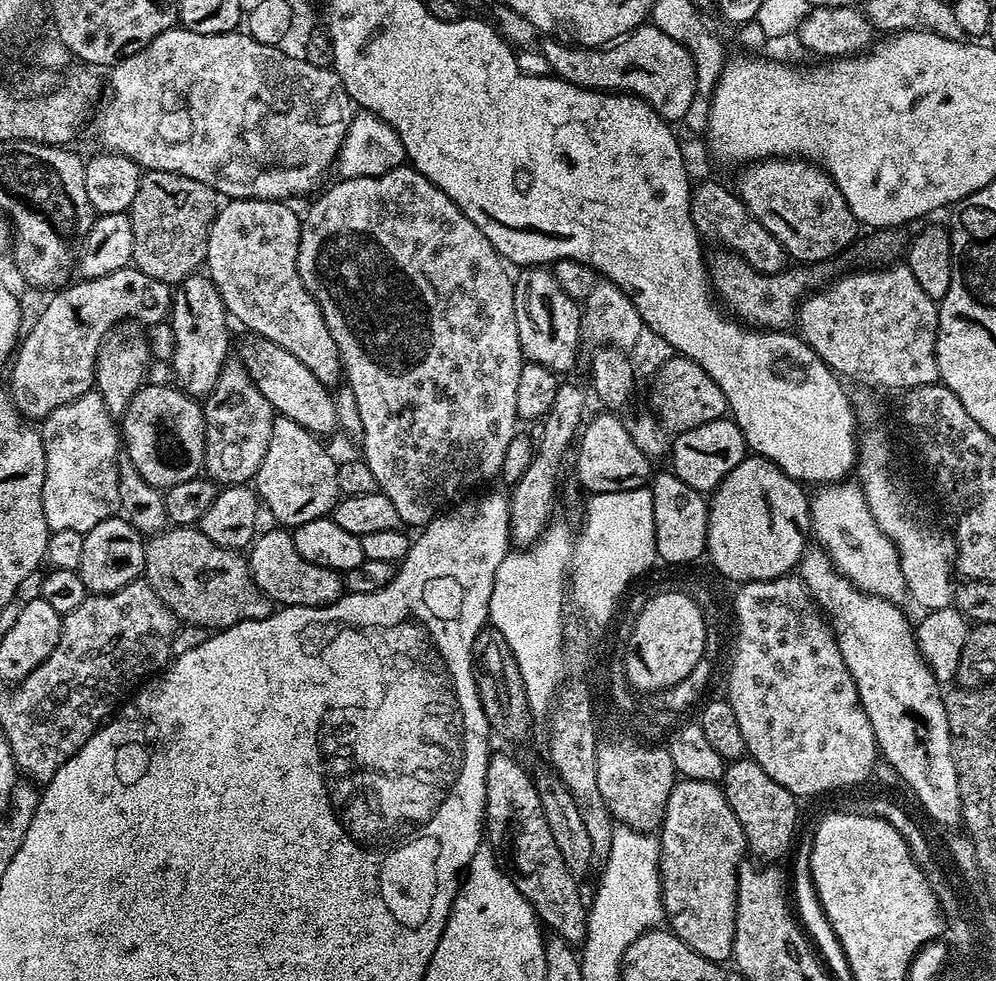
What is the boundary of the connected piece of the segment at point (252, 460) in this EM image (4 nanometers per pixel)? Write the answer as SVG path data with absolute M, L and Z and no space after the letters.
M242 366L225 367L220 380L203 401L204 409L204 467L203 471L220 486L244 486L255 477L256 471L262 466L262 458L266 458L266 450L270 446L270 434L274 410L270 402L258 390L252 376Z

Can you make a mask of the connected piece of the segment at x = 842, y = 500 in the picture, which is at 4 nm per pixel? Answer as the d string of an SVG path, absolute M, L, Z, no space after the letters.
M837 482L817 487L810 496L811 531L826 549L828 557L855 588L880 596L883 600L900 602L906 596L906 585L900 556L892 539L878 526L859 483Z

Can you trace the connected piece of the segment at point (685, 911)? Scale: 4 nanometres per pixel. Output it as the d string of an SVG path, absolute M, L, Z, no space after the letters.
M677 779L658 839L660 897L667 927L702 958L727 961L736 937L736 873L746 856L746 841L723 787L711 780Z

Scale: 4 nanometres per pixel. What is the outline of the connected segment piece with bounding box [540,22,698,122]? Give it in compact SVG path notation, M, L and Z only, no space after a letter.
M645 22L640 25L638 28L633 28L631 32L628 33L627 36L607 45L607 47L603 48L600 46L575 46L576 48L571 48L568 44L555 44L552 40L544 40L540 44L540 52L544 55L544 60L549 64L551 71L555 73L557 77L561 80L565 80L566 82L570 82L571 84L576 84L580 88L591 88L593 90L603 90L606 92L615 92L617 94L631 94L634 96L640 97L641 100L645 100L645 102L650 105L653 112L656 112L663 120L667 120L669 122L678 122L683 121L687 114L687 110L690 108L690 104L694 102L696 97L698 96L696 90L696 78L695 78L695 58L693 58L691 52L684 47L683 44L680 44L678 41L675 41L674 38L670 38L669 35L664 34L662 30L658 29L651 22Z

